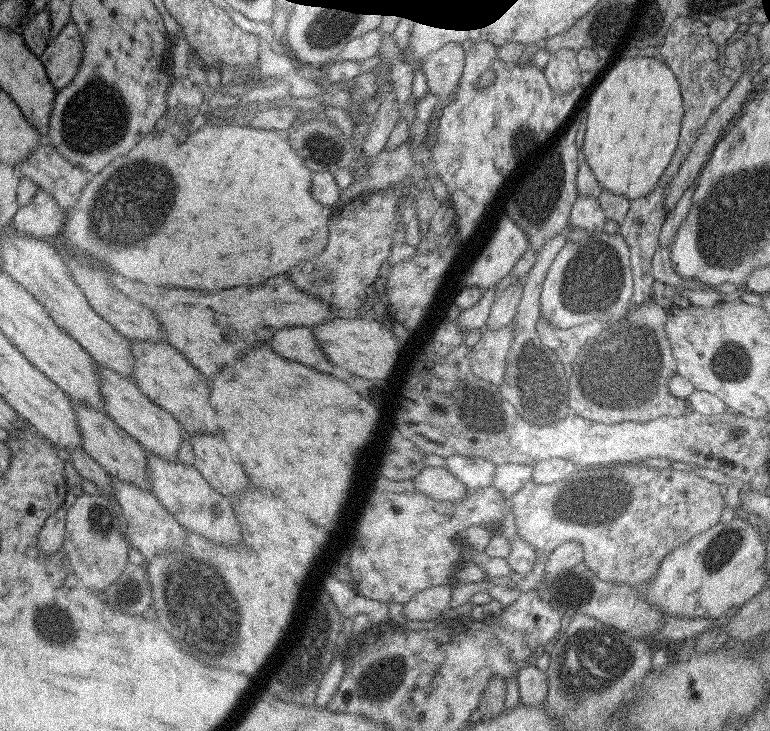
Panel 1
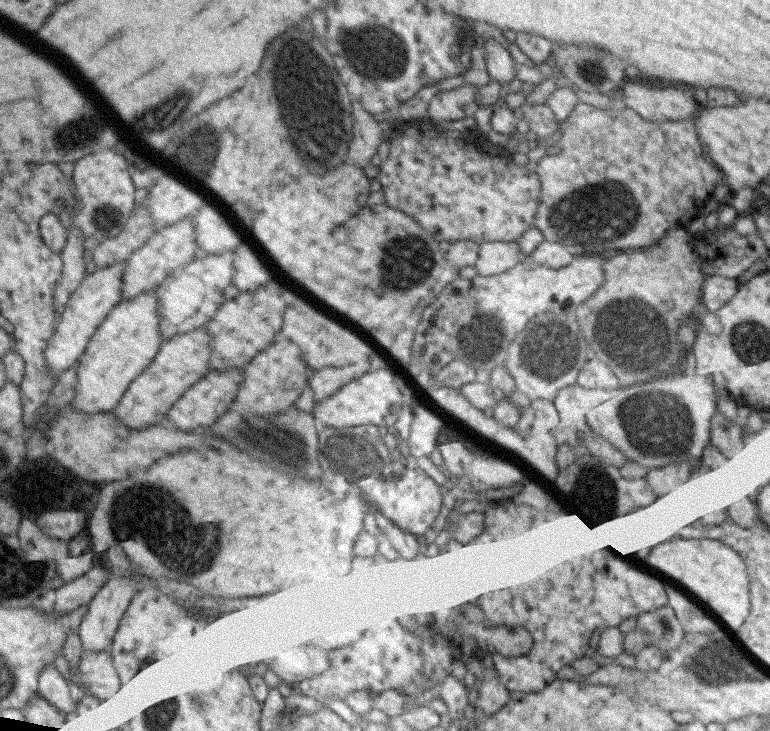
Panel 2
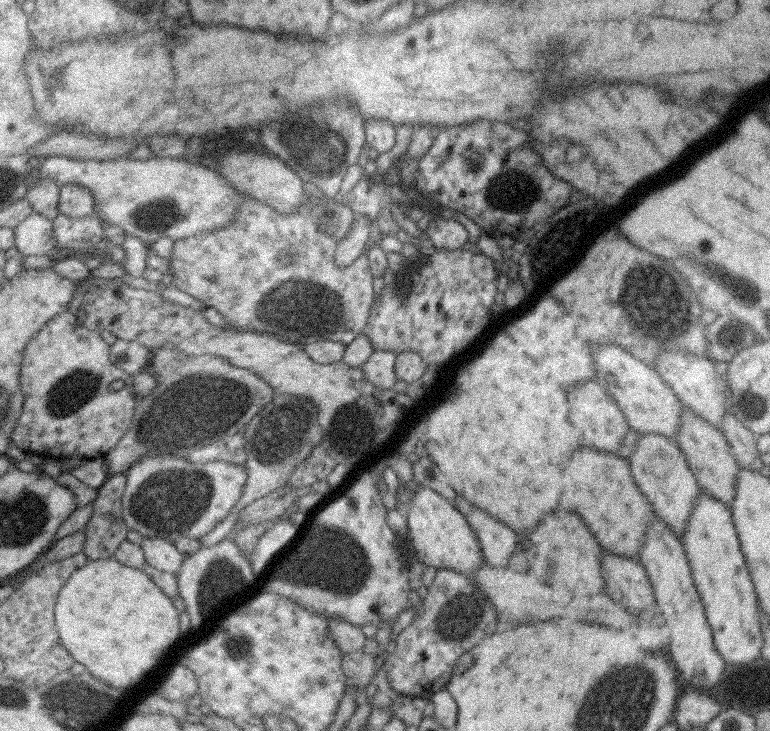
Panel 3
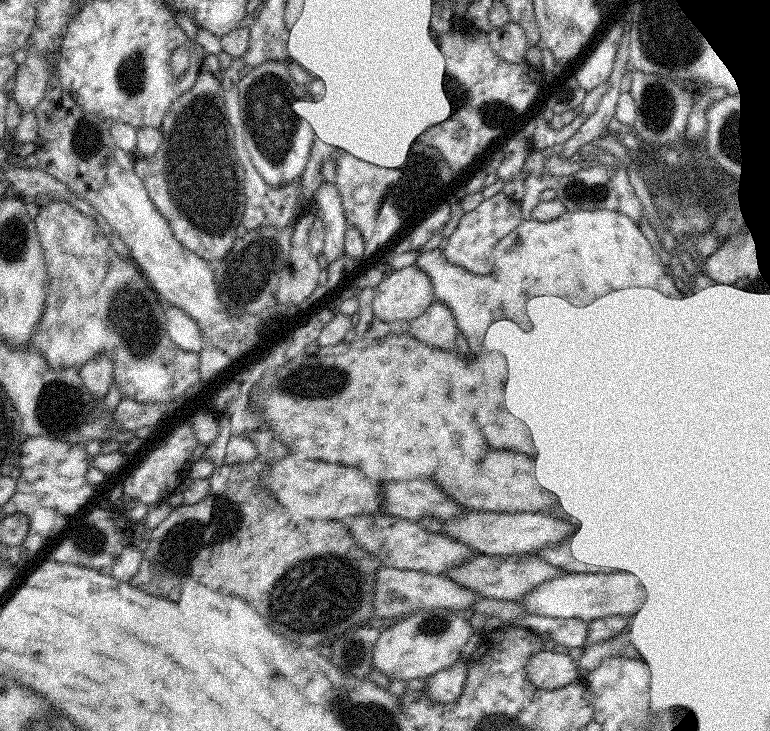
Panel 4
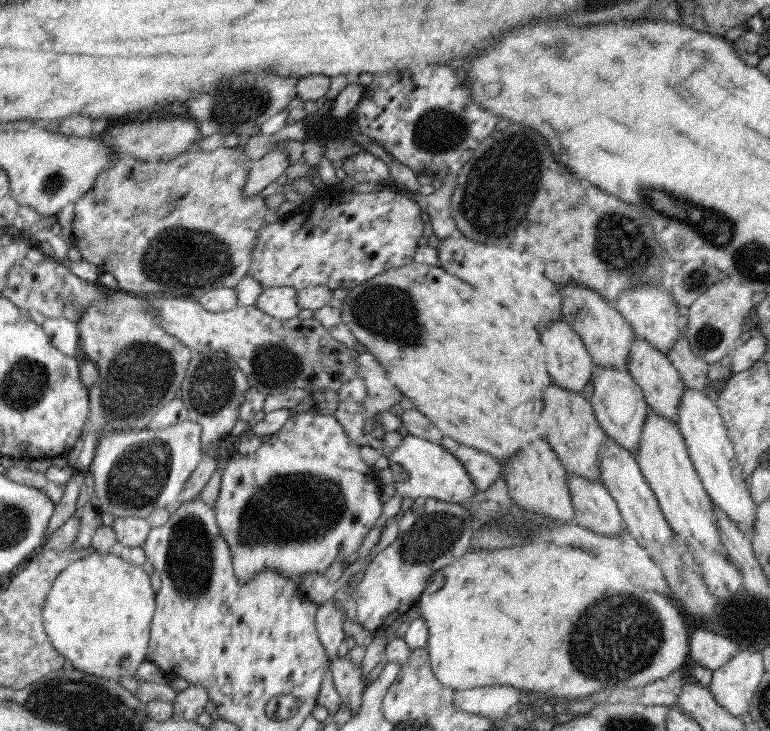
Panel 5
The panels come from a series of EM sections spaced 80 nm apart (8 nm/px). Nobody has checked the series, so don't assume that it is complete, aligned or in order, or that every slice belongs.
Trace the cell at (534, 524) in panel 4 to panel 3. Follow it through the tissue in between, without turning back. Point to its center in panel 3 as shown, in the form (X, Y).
(657, 466)

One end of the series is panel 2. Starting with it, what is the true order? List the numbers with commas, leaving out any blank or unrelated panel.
2, 5, 3, 1, 4

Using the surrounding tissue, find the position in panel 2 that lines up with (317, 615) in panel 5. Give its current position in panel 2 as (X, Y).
(477, 517)

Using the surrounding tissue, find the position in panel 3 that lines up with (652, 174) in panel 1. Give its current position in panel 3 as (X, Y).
(85, 571)

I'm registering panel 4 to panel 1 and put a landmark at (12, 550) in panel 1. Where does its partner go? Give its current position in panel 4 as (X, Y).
(470, 716)

